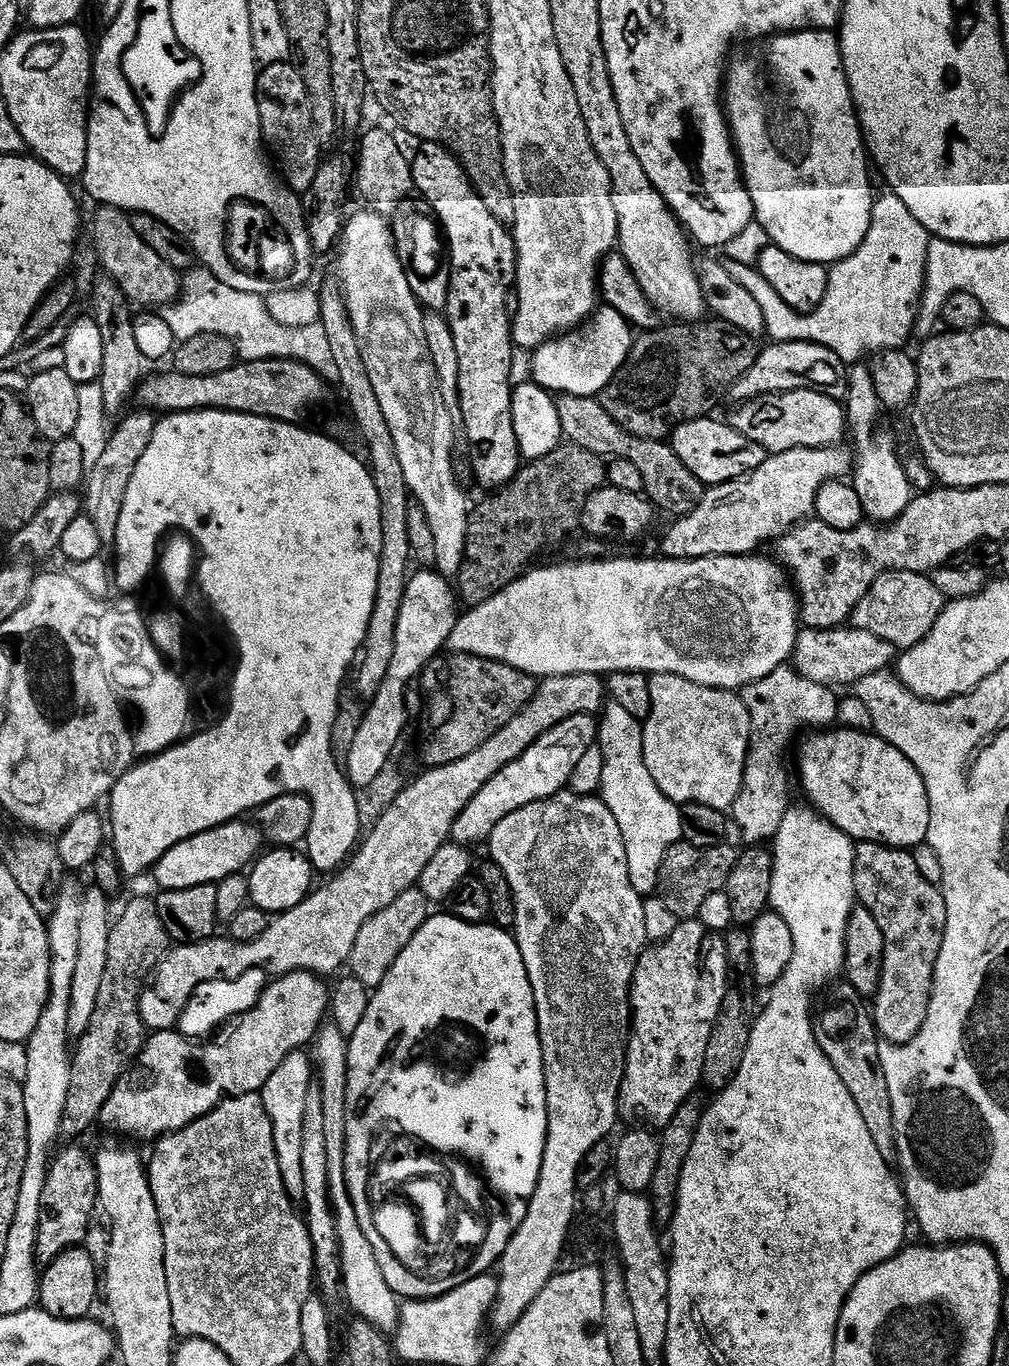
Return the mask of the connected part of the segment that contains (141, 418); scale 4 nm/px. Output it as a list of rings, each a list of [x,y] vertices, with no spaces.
[[[139,410],[130,416],[125,415],[120,421],[120,426],[113,429],[105,452],[101,455],[94,470],[89,472],[86,482],[87,494],[84,494],[84,512],[94,523],[98,532],[101,545],[110,546],[115,543],[118,518],[121,517],[122,502],[125,501],[126,490],[129,489],[130,480],[134,470],[150,444],[157,417],[148,410]]]

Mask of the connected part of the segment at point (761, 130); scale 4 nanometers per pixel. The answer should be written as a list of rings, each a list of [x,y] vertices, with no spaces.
[[[809,30],[806,32],[782,32],[775,36],[765,36],[749,44],[752,44],[749,48],[742,49],[740,53],[737,51],[727,61],[726,79],[722,84],[722,103],[732,134],[732,143],[740,161],[744,185],[747,186],[752,199],[755,223],[760,224],[762,230],[766,230],[769,241],[775,247],[786,250],[786,254],[790,254],[802,262],[814,262],[825,266],[837,264],[838,261],[845,260],[847,256],[854,254],[862,246],[862,242],[870,230],[872,201],[874,199],[872,180],[868,177],[870,157],[866,151],[864,133],[860,130],[860,119],[856,116],[856,107],[852,105],[852,91],[844,73],[840,41],[831,31]]]

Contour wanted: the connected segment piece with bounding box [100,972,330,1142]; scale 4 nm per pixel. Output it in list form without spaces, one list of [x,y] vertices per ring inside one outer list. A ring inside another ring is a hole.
[[[291,972],[275,977],[260,1001],[211,1041],[213,1044],[200,1060],[200,1068],[192,1065],[187,1036],[178,1030],[152,1032],[145,1039],[136,1063],[116,1084],[106,1102],[100,1115],[102,1124],[152,1142],[210,1114],[223,1100],[260,1092],[270,1082],[270,1074],[290,1054],[307,1049],[315,1041],[330,1012],[330,988],[324,984],[327,983],[315,972]]]

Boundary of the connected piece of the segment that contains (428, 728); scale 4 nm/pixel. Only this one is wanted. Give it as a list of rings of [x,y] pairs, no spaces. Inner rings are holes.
[[[444,654],[422,673],[428,705],[420,728],[420,756],[428,768],[458,762],[485,744],[536,697],[537,677],[481,656]]]

